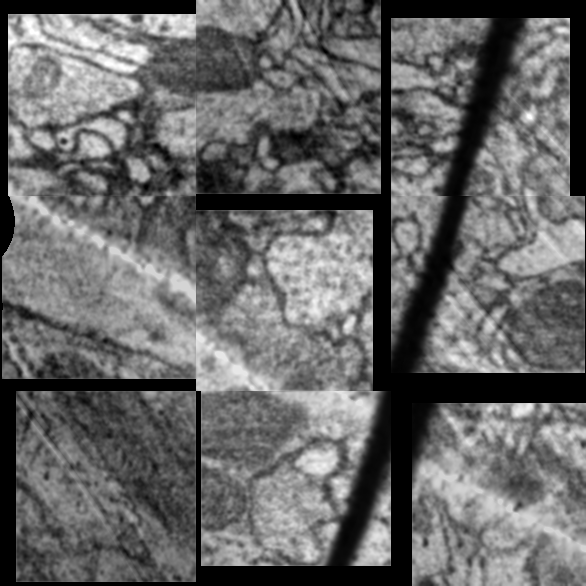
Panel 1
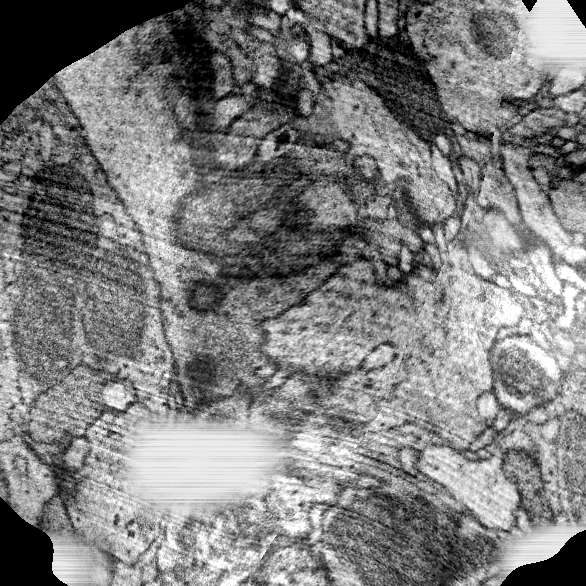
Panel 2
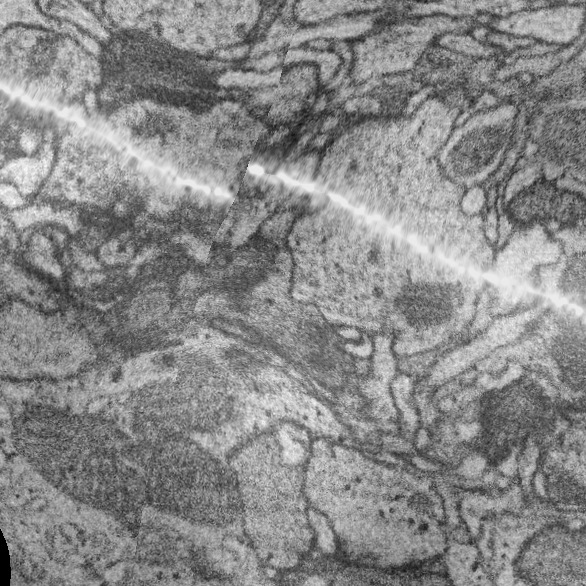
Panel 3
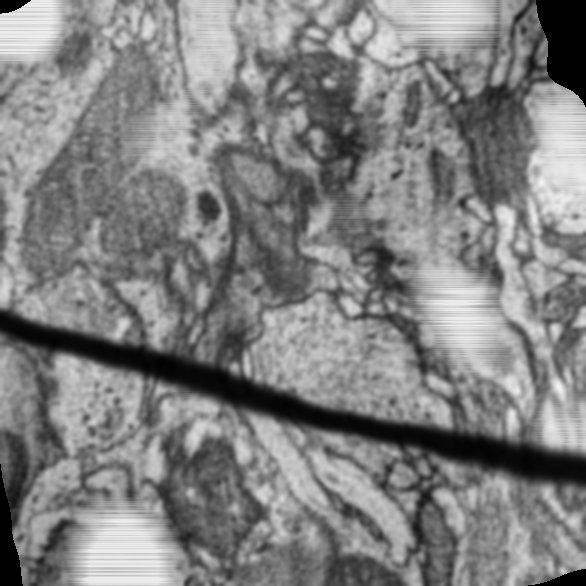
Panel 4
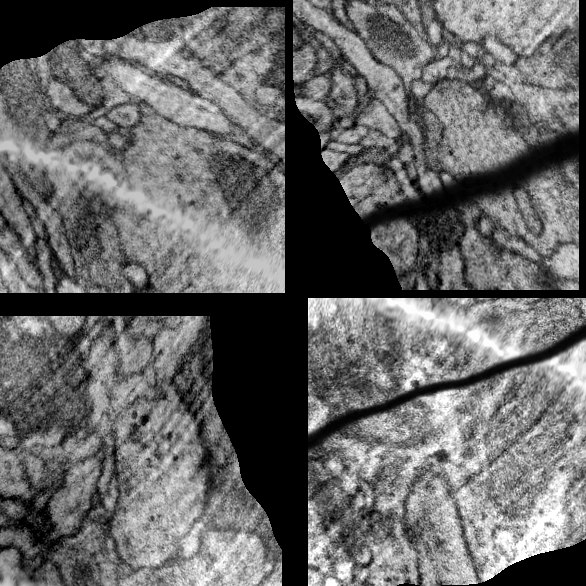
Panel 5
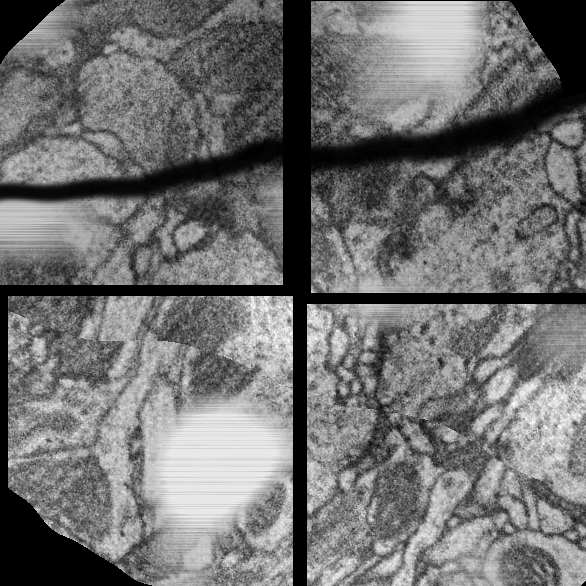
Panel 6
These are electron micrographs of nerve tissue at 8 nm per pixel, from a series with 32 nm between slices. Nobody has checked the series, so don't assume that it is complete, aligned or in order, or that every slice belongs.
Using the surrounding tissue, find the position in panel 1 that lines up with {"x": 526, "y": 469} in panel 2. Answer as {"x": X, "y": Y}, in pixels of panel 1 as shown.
{"x": 560, "y": 203}

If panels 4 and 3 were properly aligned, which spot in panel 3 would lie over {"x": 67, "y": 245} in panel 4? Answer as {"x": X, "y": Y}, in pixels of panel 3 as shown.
{"x": 212, "y": 469}

